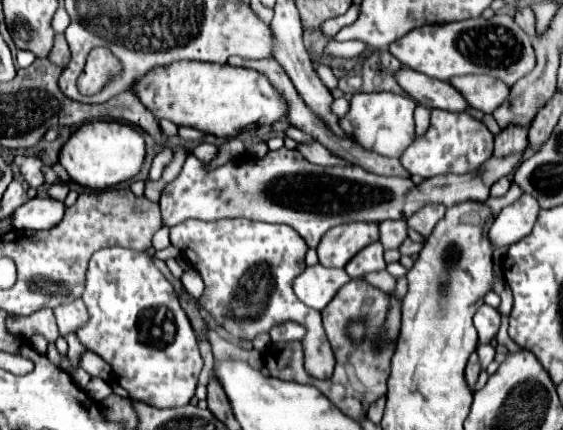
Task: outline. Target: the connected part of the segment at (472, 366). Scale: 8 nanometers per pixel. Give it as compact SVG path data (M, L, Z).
M473 353L469 357L469 363L467 363L467 369L465 369L465 379L467 379L467 385L473 389L475 383L477 383L477 377L481 373L481 361L477 357L477 353Z

